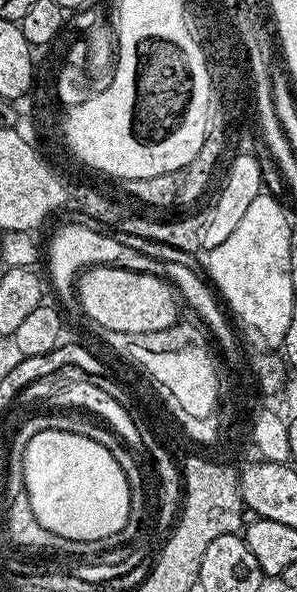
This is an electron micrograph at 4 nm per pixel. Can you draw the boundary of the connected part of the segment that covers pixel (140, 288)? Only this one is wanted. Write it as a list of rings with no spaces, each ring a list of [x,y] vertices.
[[[91,266],[76,281],[76,304],[99,329],[130,331],[160,331],[172,327],[180,320],[179,301],[166,281],[152,274],[140,274],[132,270],[120,270],[109,266]]]

